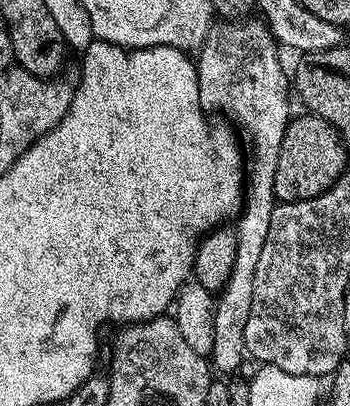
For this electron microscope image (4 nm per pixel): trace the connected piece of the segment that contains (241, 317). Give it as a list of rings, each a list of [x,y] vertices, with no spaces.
[[[256,18],[244,19],[242,22],[215,22],[212,23],[209,34],[207,35],[206,42],[203,43],[203,47],[197,54],[197,67],[199,70],[199,101],[203,107],[204,112],[208,114],[214,114],[214,112],[232,112],[241,123],[247,124],[247,128],[251,131],[251,160],[249,156],[249,179],[245,184],[245,195],[243,198],[243,207],[234,221],[233,227],[235,229],[235,237],[237,238],[237,258],[233,262],[233,274],[229,274],[229,282],[225,282],[223,289],[217,293],[217,299],[215,302],[215,317],[213,318],[213,350],[210,354],[210,359],[215,360],[214,367],[220,368],[223,372],[235,372],[243,364],[243,356],[248,355],[247,347],[245,346],[245,322],[249,322],[249,306],[253,306],[253,278],[257,274],[257,261],[261,259],[261,246],[265,246],[265,238],[269,234],[269,218],[273,214],[275,205],[277,203],[275,198],[275,191],[273,190],[273,178],[275,177],[275,171],[277,170],[277,158],[281,154],[281,142],[285,138],[285,130],[287,125],[291,123],[293,119],[293,111],[291,112],[291,100],[287,97],[287,88],[289,92],[289,76],[283,73],[283,64],[279,61],[279,52],[281,53],[280,45],[275,39],[275,35],[271,32],[271,29],[267,26],[262,19]]]

